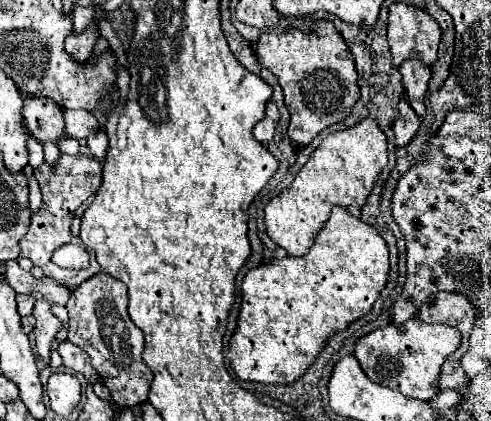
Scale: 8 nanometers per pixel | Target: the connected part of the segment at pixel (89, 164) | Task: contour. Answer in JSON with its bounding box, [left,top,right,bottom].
[20,153,102,291]

